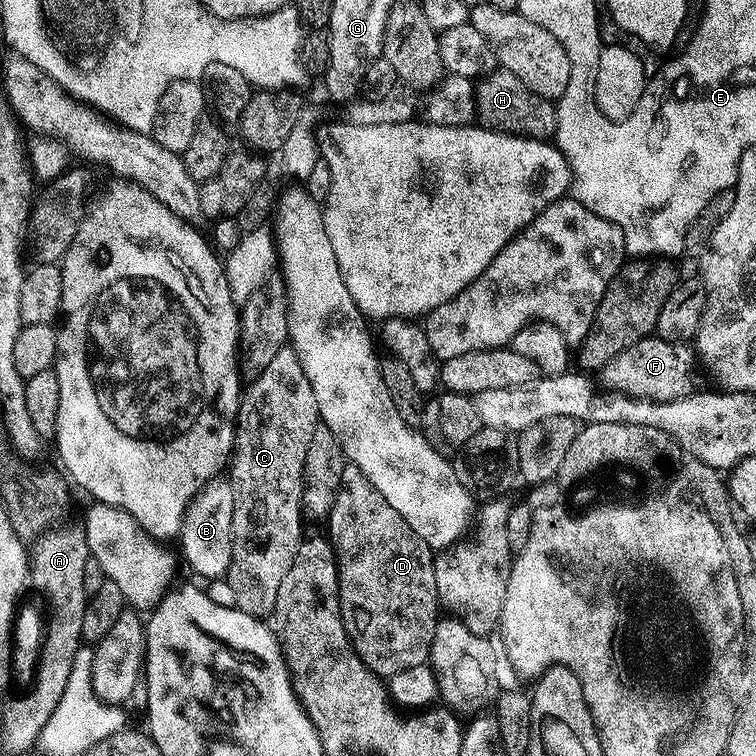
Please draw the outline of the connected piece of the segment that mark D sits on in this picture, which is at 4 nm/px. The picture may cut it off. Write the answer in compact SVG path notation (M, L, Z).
M345 463L342 470L340 489L334 498L326 527L327 539L336 555L340 617L358 658L362 658L364 665L381 678L391 678L402 670L428 664L434 630L442 616L442 598L436 592L434 578L434 549L418 538L418 534L410 530L406 518L402 518L402 514L398 514L398 510L394 510L378 490L374 490L374 482L370 482L358 466L349 463Z

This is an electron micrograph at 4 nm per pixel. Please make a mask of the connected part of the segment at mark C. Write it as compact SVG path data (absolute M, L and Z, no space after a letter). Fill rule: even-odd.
M291 346L282 347L262 370L259 377L243 389L240 411L236 414L236 437L230 457L230 479L234 490L234 522L232 523L232 557L228 567L227 582L234 590L236 607L241 612L257 618L271 617L282 578L286 578L302 539L302 490L306 450L310 438L314 438L316 425L321 423L316 389L310 386L310 378L298 362L298 354Z

